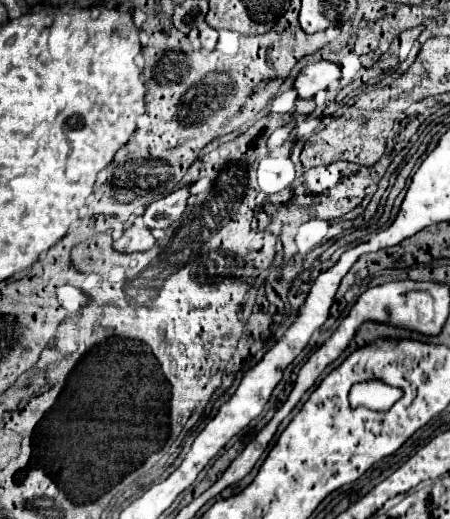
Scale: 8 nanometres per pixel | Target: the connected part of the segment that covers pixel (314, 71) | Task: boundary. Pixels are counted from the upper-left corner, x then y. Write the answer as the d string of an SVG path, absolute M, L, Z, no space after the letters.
M318 61L318 63L306 65L298 73L298 77L294 81L294 89L298 91L300 97L308 99L308 97L314 97L318 91L328 89L338 79L340 79L340 67L336 63Z

